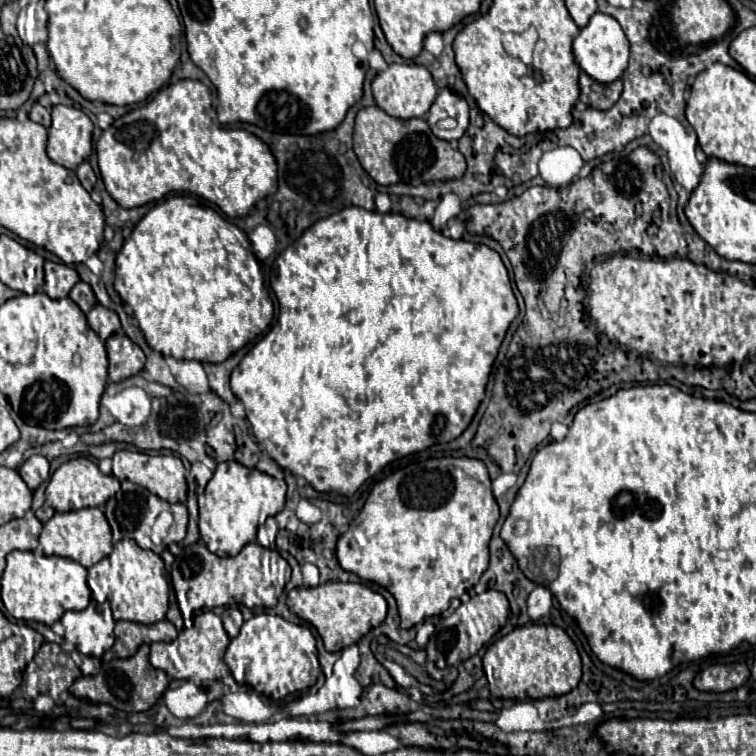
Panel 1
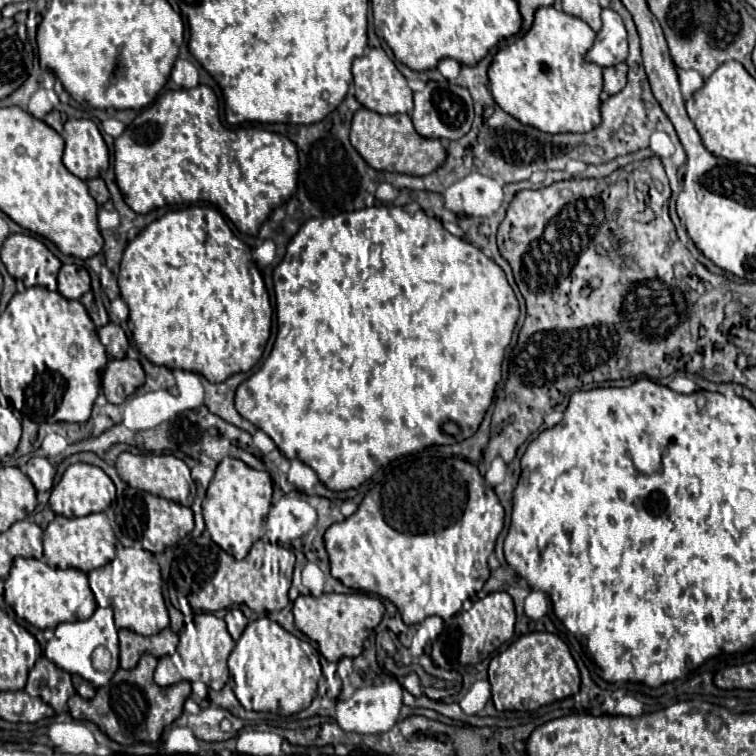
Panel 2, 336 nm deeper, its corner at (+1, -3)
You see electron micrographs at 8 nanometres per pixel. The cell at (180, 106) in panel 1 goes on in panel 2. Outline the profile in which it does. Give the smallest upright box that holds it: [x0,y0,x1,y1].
[115,84,297,236]

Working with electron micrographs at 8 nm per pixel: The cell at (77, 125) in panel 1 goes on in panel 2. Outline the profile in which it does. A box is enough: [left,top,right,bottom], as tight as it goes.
[63,118,109,180]

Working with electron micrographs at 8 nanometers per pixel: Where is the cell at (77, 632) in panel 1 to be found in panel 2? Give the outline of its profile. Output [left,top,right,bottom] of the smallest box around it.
[45,608,119,688]

